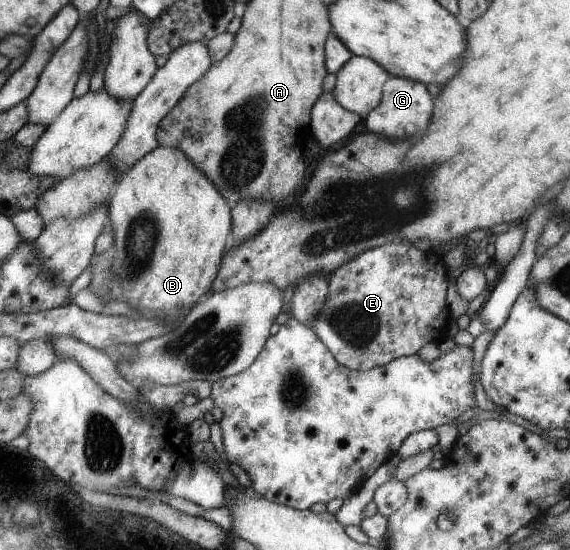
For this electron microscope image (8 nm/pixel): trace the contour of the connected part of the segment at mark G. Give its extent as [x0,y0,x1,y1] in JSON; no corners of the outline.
[364,76,431,138]

